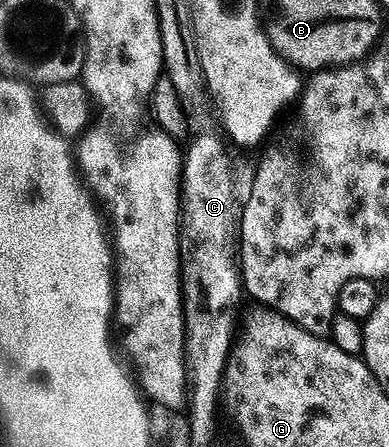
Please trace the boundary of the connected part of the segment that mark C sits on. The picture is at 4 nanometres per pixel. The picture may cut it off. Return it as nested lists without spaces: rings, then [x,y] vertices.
[[[193,138],[186,149],[191,151],[192,159],[186,155],[182,159],[182,169],[188,172],[188,235],[196,239],[196,251],[192,251],[192,267],[180,267],[180,293],[186,291],[208,291],[210,299],[224,301],[229,308],[236,303],[235,299],[242,295],[242,280],[238,270],[238,236],[240,234],[240,218],[244,206],[252,196],[253,172],[232,171],[232,159],[228,156],[227,146],[221,143],[200,143]]]

